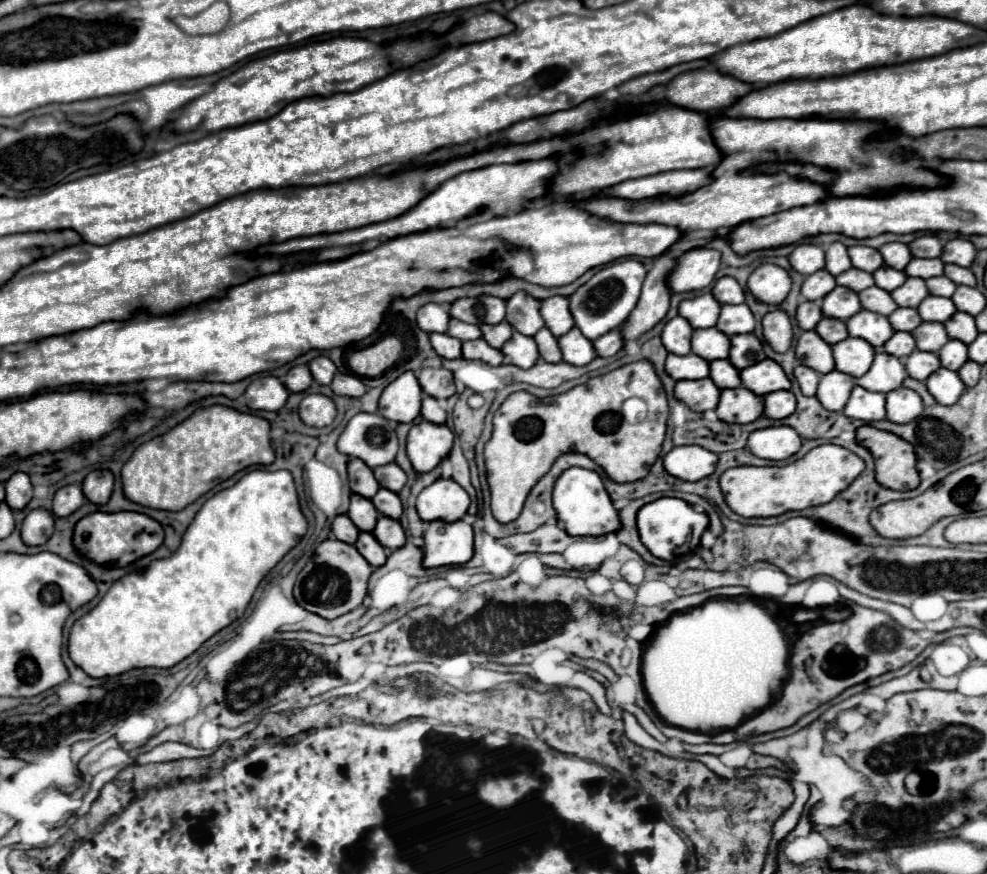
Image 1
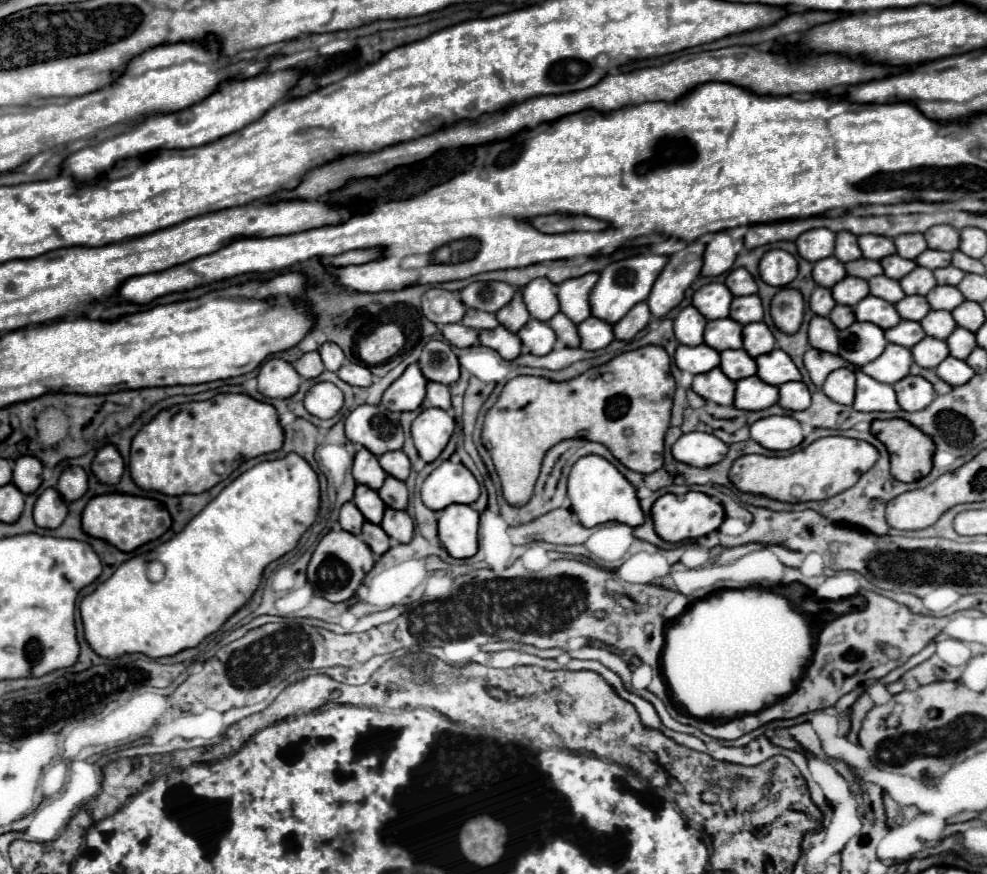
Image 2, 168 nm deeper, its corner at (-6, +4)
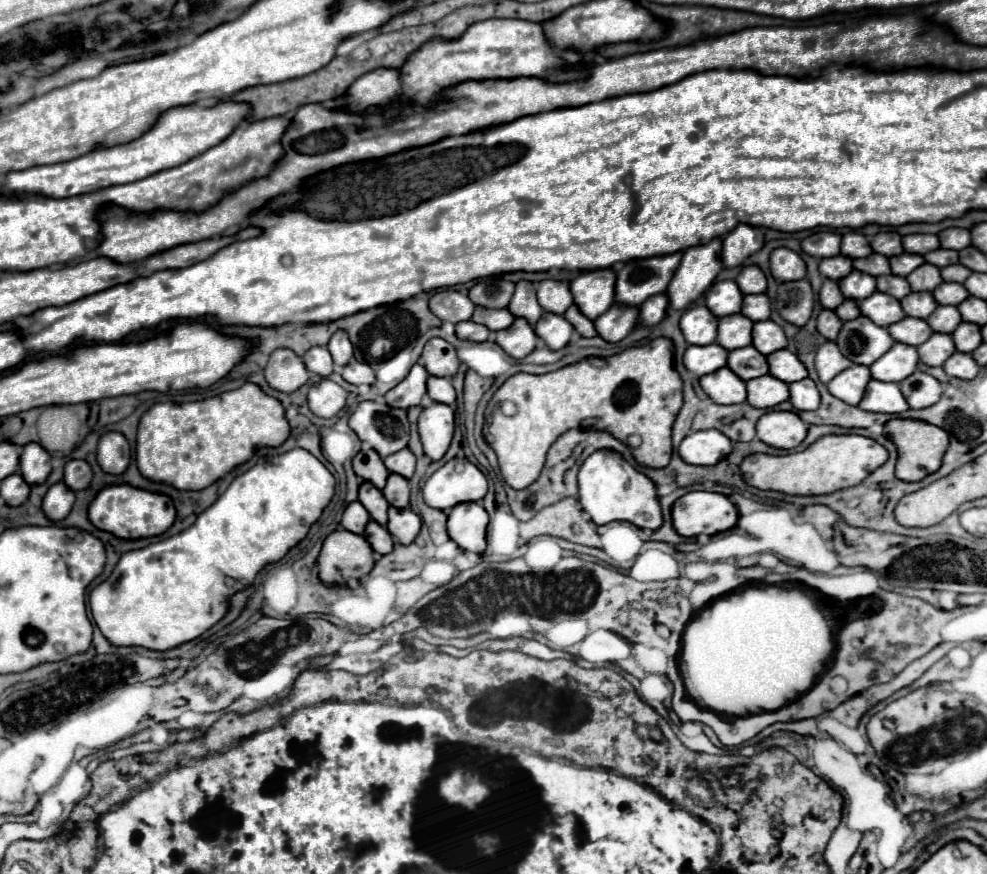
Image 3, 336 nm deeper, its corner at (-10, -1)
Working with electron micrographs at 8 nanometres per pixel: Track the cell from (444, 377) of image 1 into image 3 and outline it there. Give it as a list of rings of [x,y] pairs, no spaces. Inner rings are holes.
[[[431,338],[425,344],[419,362],[433,376],[455,376],[459,368],[459,358],[455,354],[455,348],[443,338]]]

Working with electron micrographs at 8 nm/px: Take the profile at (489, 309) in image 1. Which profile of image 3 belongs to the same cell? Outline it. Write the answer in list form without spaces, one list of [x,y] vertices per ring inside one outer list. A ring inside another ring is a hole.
[[[487,278],[487,280],[479,280],[469,290],[469,298],[477,306],[507,308],[507,304],[513,296],[513,290],[515,290],[513,282],[507,282],[507,280],[501,280],[501,278]]]

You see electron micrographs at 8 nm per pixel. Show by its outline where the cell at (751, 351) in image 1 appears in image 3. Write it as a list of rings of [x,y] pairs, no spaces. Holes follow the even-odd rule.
[[[773,320],[755,322],[755,326],[753,326],[753,346],[765,356],[775,352],[775,350],[785,348],[787,338],[785,338],[783,328],[779,324],[775,324]]]

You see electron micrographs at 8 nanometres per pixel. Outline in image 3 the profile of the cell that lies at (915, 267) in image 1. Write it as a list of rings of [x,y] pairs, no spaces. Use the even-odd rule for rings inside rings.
[[[943,248],[931,250],[931,254],[925,254],[925,262],[935,264],[937,268],[943,268],[943,266],[957,262],[957,252],[955,250],[943,250]]]

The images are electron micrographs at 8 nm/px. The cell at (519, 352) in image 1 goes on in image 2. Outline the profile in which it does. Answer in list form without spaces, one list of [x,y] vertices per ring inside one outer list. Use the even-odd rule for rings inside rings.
[[[529,319],[527,325],[519,331],[519,339],[523,343],[523,347],[529,351],[529,353],[535,353],[535,355],[547,355],[553,345],[555,345],[555,333],[551,331],[551,327],[547,323],[541,323],[537,319]]]

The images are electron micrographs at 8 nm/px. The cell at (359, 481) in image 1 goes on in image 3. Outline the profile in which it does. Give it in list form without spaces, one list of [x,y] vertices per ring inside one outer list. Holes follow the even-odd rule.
[[[363,448],[355,458],[353,458],[353,470],[357,476],[361,476],[363,480],[373,482],[379,490],[385,486],[389,470],[385,468],[381,456],[371,450],[371,448]]]

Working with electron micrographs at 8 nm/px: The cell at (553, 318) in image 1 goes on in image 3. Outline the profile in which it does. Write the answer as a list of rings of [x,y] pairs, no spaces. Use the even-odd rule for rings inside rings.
[[[607,268],[583,272],[575,280],[571,280],[575,304],[587,318],[595,320],[615,302],[615,278],[615,272]]]

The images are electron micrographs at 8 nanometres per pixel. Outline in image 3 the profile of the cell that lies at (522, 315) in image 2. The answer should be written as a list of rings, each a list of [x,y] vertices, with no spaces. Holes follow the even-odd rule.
[[[521,280],[517,282],[517,288],[515,288],[515,294],[509,302],[509,312],[513,316],[521,316],[521,318],[527,318],[529,324],[535,324],[539,320],[539,316],[543,314],[543,308],[539,306],[537,302],[537,294],[533,290],[533,284],[527,282],[527,280]]]

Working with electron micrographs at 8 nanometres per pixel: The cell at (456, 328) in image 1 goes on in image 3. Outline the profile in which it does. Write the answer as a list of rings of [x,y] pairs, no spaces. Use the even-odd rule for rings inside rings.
[[[477,306],[471,320],[479,322],[479,324],[485,324],[489,330],[497,332],[497,330],[503,330],[503,328],[511,326],[515,316],[507,308],[503,308],[503,310],[487,310],[483,306]]]

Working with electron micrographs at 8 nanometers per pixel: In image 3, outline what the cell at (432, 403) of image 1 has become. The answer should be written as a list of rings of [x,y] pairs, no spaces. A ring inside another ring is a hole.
[[[429,376],[429,380],[427,380],[427,394],[435,402],[443,402],[443,404],[453,404],[455,402],[455,390],[453,390],[451,378]]]

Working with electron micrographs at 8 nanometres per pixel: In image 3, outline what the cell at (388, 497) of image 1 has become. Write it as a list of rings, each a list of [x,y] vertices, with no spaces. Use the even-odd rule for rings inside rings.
[[[389,474],[387,486],[383,488],[383,496],[395,508],[409,506],[409,482],[401,474]]]

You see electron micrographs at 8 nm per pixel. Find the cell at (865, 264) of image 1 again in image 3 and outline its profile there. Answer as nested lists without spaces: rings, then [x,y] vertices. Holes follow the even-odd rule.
[[[879,232],[873,240],[871,240],[871,248],[873,252],[879,252],[883,256],[897,256],[903,254],[903,246],[901,246],[901,234],[899,232]]]

